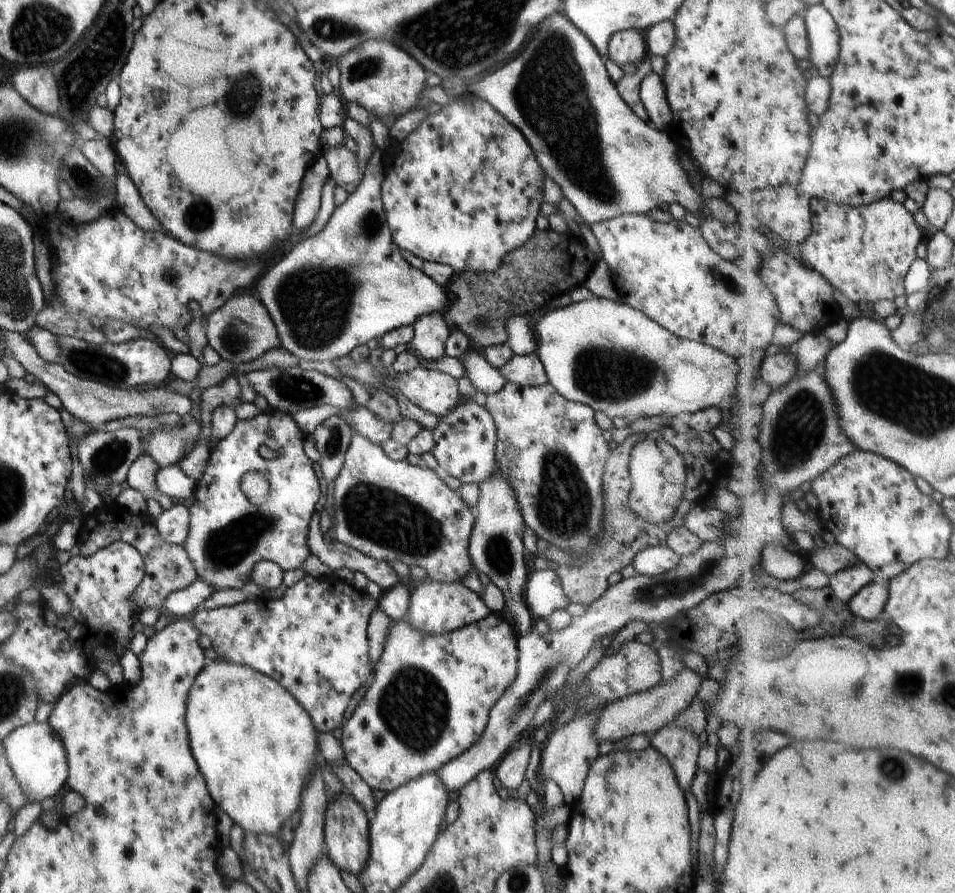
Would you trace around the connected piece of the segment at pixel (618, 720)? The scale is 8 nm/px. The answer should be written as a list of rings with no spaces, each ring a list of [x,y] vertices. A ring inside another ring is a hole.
[[[682,668],[677,676],[670,682],[661,681],[657,687],[636,693],[610,704],[600,710],[598,722],[594,726],[594,738],[596,742],[610,741],[615,743],[632,735],[650,736],[663,727],[671,726],[681,712],[686,710],[697,696],[703,677],[690,668]]]

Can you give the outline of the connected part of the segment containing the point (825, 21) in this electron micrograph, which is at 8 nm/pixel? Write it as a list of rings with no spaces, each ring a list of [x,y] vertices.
[[[822,3],[810,6],[805,17],[810,35],[812,58],[822,78],[832,79],[843,50],[840,26],[832,12]]]

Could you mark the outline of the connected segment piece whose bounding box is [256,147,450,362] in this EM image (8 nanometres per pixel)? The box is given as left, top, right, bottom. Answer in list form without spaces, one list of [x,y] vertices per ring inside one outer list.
[[[376,147],[372,157],[366,162],[365,166],[361,166],[362,181],[358,184],[358,188],[352,192],[346,199],[346,202],[342,206],[336,207],[334,213],[326,227],[316,234],[316,236],[310,236],[305,238],[302,242],[298,242],[279,264],[274,264],[272,268],[263,274],[259,278],[258,284],[256,284],[256,290],[260,292],[260,301],[264,304],[266,311],[268,312],[274,326],[276,326],[278,338],[280,340],[281,347],[290,352],[296,359],[302,359],[310,362],[324,362],[326,360],[334,361],[338,358],[348,355],[354,348],[360,345],[366,345],[373,338],[380,340],[384,334],[396,330],[402,326],[410,326],[422,316],[422,314],[446,314],[448,307],[450,306],[450,300],[448,300],[447,286],[440,286],[429,276],[426,276],[422,270],[414,268],[406,262],[406,258],[400,252],[400,248],[391,239],[392,234],[388,224],[386,223],[385,213],[383,210],[383,204],[381,200],[381,185],[384,181],[384,153]]]

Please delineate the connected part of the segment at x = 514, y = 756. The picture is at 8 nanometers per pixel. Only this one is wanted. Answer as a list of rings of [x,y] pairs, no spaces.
[[[523,740],[503,756],[495,771],[495,777],[500,780],[502,787],[508,791],[518,791],[525,780],[530,756],[531,748]]]

